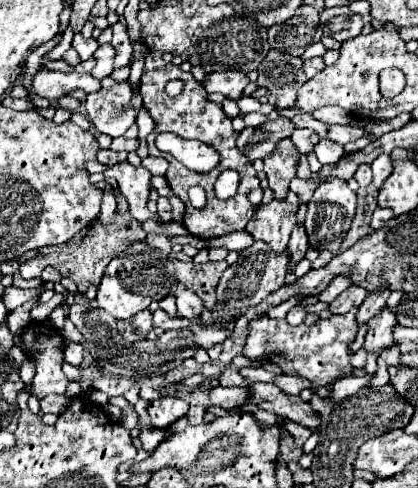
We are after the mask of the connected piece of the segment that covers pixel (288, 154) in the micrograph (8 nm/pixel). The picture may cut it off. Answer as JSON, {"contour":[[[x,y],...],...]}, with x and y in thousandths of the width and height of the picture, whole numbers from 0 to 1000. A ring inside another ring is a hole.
{"contour":[[[672,285],[672,293],[663,293],[658,309],[629,326],[634,359],[644,371],[644,383],[658,395],[658,408],[682,408],[682,400],[691,391],[691,375],[711,350],[706,346],[711,330],[715,330],[715,309],[701,301],[701,293],[691,285]]]}

